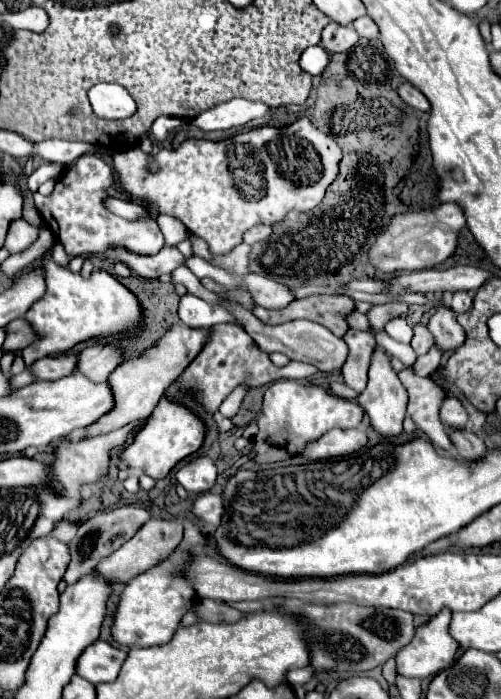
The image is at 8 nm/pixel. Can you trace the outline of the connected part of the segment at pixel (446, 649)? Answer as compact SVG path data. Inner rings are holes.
M439 612L437 616L433 616L429 622L421 624L413 636L413 640L401 648L395 654L395 662L397 662L397 674L405 676L405 678L427 678L431 674L437 674L441 670L445 670L457 652L457 642L449 636L447 628L449 628L449 620L451 620L451 612Z

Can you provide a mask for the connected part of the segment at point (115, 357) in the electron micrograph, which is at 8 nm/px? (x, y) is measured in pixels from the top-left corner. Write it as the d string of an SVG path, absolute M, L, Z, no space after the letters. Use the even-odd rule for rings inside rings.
M91 346L79 352L77 372L91 382L107 382L109 374L119 366L119 350L115 346Z

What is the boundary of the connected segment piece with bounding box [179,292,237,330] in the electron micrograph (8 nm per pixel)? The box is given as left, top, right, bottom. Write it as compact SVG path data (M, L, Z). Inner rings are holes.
M189 292L181 296L179 318L183 324L187 324L189 328L195 328L195 330L205 330L205 328L211 328L213 324L219 324L225 320L237 322L223 308L211 306L209 302L205 302L205 300L189 294Z

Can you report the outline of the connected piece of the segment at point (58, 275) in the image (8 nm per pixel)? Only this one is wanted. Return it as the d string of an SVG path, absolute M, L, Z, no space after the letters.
M43 254L37 262L45 274L47 290L43 298L37 300L23 314L23 318L37 332L37 340L21 352L27 366L51 354L65 354L67 348L73 348L75 344L85 340L101 336L109 338L117 334L133 334L135 330L141 330L145 318L141 302L129 288L125 288L109 272L93 270L85 278L79 272L71 272L69 268L55 264L49 254Z

